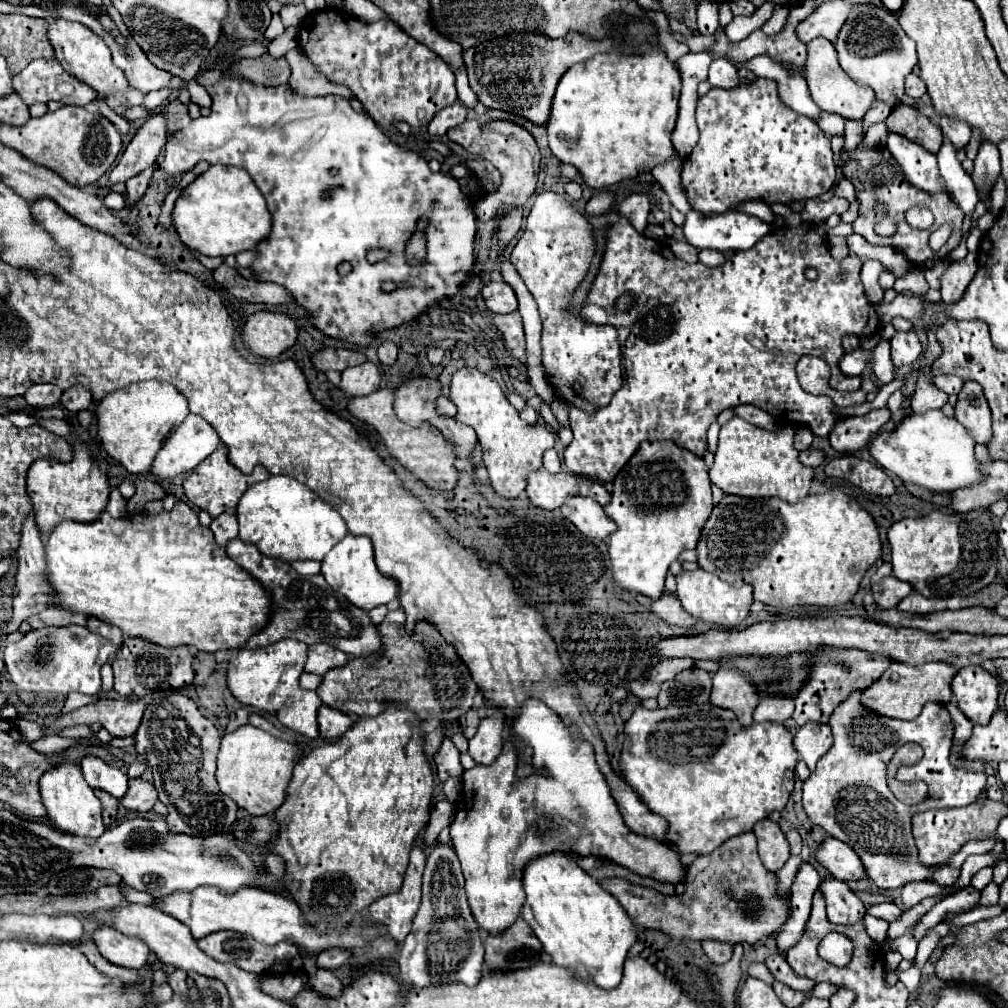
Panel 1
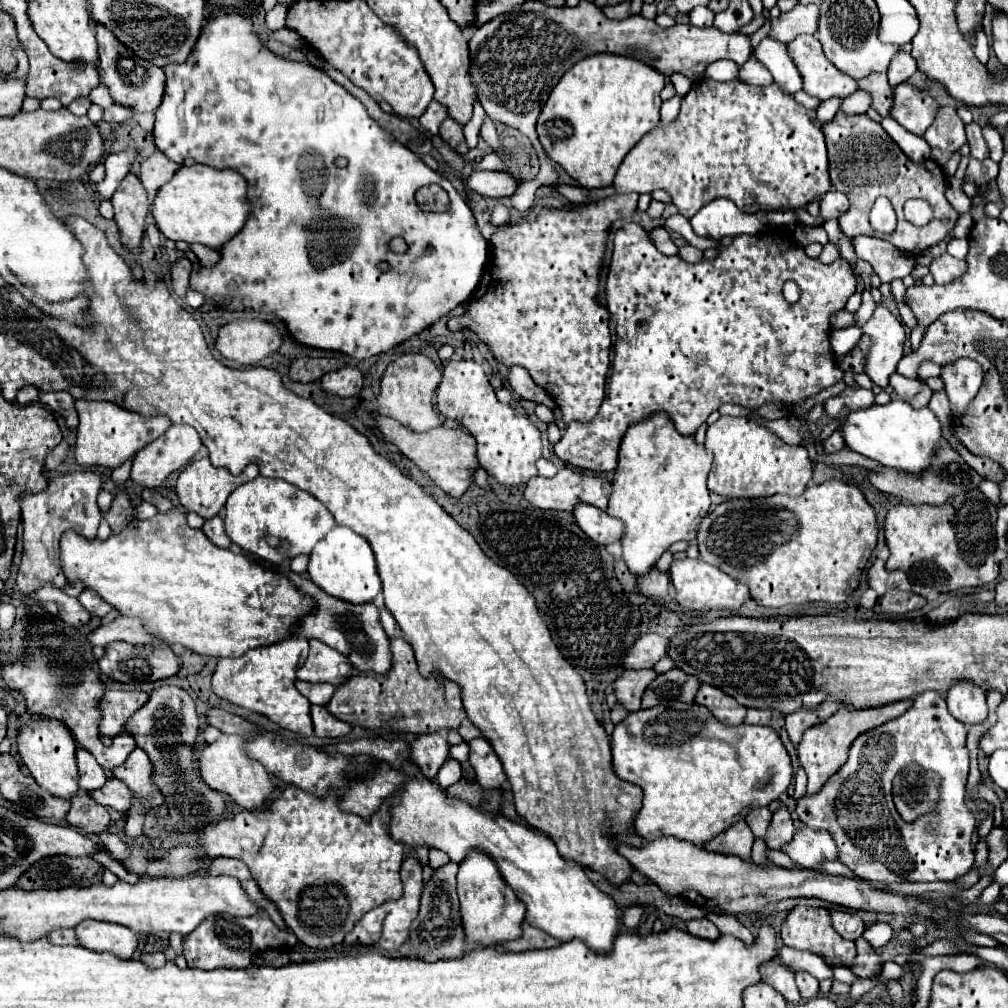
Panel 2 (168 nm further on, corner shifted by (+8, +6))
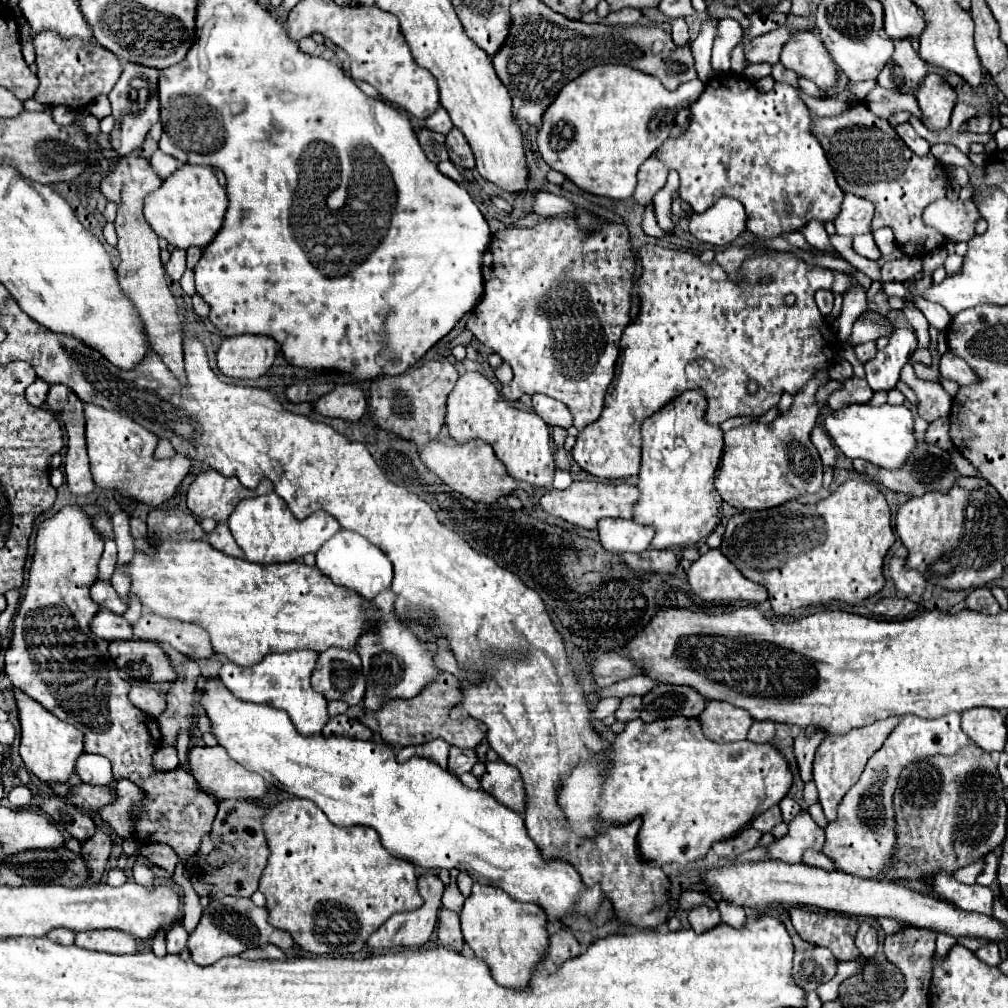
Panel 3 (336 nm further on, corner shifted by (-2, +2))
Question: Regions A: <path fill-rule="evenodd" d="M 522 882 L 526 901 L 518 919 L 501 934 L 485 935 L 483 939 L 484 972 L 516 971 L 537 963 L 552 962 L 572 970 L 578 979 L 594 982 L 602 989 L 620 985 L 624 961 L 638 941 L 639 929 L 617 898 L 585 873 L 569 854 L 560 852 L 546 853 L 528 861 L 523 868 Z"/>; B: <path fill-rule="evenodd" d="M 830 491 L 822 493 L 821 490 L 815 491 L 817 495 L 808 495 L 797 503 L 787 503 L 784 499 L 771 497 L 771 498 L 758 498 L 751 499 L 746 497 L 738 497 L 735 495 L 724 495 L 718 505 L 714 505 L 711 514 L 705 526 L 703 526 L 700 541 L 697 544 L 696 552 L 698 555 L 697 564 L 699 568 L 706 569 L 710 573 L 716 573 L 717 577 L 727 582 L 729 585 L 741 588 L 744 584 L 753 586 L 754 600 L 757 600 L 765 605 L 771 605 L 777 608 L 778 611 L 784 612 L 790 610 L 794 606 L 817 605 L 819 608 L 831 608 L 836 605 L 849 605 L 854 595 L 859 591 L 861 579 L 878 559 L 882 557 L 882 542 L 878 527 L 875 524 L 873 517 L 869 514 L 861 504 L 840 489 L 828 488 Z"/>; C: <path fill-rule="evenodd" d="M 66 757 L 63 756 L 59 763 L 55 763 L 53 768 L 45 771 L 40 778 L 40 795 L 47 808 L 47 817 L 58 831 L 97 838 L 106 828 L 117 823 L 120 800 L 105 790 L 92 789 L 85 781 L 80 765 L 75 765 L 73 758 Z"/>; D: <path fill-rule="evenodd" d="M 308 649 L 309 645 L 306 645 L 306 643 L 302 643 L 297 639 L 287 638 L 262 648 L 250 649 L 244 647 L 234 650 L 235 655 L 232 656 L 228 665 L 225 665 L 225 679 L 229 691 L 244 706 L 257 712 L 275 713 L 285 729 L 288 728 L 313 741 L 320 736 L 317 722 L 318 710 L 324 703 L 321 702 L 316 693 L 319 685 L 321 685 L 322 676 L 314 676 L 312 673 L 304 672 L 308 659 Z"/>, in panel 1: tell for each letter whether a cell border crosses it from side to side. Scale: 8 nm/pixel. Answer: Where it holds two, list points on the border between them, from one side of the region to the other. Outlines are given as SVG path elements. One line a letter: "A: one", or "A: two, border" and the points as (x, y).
A: two, border (520, 915), (537, 938), (552, 961)
B: one
C: two, border (94, 790), (94, 795), (100, 803), (102, 822), (106, 827)
D: two, border (303, 671), (299, 677), (299, 684), (304, 689), (315, 692)

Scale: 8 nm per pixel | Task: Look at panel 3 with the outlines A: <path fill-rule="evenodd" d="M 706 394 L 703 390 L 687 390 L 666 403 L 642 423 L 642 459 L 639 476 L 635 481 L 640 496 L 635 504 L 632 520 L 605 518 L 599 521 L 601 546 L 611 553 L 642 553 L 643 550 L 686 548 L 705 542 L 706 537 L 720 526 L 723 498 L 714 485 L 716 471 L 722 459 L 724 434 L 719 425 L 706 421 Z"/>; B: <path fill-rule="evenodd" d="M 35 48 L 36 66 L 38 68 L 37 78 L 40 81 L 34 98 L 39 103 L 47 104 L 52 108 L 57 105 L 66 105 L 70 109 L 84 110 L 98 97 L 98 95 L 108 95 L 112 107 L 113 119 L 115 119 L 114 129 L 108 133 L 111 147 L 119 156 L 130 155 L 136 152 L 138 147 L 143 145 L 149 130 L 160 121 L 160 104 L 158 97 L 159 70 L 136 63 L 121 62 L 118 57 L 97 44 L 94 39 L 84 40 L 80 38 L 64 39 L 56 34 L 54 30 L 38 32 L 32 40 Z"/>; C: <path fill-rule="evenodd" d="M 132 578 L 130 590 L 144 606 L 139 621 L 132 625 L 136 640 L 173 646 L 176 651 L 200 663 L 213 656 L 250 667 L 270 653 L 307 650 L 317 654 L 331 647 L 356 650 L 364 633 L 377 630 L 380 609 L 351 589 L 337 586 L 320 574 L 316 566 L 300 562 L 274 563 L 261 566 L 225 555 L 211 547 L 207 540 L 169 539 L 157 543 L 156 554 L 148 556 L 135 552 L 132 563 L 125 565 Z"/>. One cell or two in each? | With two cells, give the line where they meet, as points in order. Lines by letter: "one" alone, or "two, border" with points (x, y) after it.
A: two, border (632, 520), (651, 525), (654, 528), (650, 547)
B: two, border (122, 62), (121, 73), (108, 94)
C: two, border (145, 610), (161, 616), (193, 622), (206, 632), (212, 649), (217, 654)

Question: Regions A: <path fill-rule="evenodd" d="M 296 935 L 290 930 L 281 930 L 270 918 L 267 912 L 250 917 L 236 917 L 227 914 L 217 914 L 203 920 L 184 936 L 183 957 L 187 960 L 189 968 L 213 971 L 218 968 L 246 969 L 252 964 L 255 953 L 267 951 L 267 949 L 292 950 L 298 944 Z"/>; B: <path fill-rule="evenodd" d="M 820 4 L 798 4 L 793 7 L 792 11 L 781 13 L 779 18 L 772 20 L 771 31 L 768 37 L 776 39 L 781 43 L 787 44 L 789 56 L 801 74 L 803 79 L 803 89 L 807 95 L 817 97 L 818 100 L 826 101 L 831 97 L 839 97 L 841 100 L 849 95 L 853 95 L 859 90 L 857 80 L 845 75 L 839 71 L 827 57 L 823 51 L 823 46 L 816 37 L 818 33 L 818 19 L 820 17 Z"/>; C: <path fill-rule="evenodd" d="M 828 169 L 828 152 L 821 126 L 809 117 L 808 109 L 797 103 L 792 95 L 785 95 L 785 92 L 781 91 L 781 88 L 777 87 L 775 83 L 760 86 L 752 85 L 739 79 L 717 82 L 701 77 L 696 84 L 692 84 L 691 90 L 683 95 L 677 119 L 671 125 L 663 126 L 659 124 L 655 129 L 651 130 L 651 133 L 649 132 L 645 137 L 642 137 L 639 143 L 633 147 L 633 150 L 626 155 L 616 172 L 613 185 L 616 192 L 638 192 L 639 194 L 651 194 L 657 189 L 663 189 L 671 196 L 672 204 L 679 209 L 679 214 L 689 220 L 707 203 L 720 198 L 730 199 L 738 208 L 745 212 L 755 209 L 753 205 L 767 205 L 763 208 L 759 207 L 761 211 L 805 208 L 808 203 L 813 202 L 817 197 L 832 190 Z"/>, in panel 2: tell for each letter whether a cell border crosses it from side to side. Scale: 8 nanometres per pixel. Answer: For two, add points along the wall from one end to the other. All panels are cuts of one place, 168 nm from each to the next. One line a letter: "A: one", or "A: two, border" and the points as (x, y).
A: one
B: two, border (815, 35), (801, 33), (787, 44)
C: one

